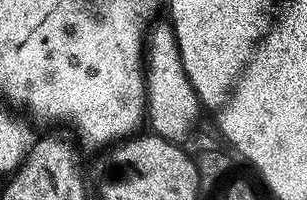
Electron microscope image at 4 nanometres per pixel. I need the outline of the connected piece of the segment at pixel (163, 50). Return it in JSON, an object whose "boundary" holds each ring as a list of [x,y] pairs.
{"boundary":[[[155,20],[146,37],[145,46],[145,85],[147,87],[146,117],[151,132],[168,141],[181,142],[182,137],[193,130],[199,118],[202,102],[196,89],[186,75],[181,51],[171,22]]]}

